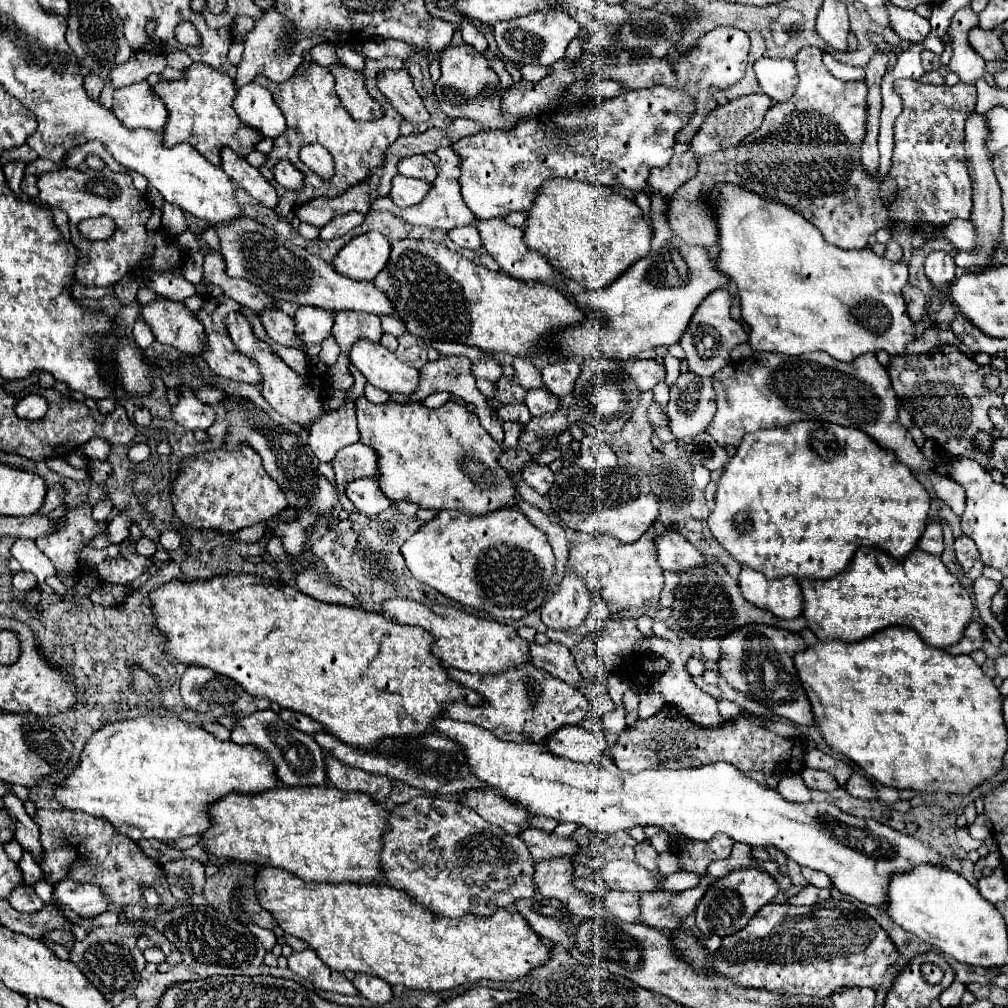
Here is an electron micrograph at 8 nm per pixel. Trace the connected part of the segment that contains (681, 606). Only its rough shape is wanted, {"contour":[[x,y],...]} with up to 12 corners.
{"contour":[[717,562],[681,574],[671,616],[695,638],[777,618]]}

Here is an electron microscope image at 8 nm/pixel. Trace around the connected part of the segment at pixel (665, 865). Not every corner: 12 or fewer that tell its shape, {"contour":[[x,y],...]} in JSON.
{"contour":[[663,852],[657,858],[661,874],[679,870],[677,854]]}

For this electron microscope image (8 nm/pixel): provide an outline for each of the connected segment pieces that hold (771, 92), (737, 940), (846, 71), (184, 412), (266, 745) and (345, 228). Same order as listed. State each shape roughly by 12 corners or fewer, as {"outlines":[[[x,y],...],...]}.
{"outlines":[[[789,58],[753,64],[757,82],[771,100],[795,94],[797,72]],[[847,900],[767,904],[713,968],[827,998],[899,960]],[[827,52],[823,62],[841,80],[865,78],[863,68],[841,64]],[[181,384],[173,418],[187,430],[207,430],[215,412]],[[273,710],[237,718],[235,744],[255,744],[287,786],[327,784],[313,736]],[[357,212],[337,216],[321,228],[319,238],[343,236],[365,216]]]}

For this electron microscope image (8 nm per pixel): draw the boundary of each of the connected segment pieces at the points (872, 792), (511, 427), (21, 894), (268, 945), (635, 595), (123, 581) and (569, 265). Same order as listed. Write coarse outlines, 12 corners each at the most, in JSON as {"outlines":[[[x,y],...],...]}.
{"outlines":[[[853,772],[845,790],[861,800],[877,798],[873,782]],[[503,422],[505,448],[515,448],[521,424]],[[31,886],[13,890],[9,904],[23,914],[45,906]],[[249,924],[249,930],[259,938],[265,950],[277,944],[277,936],[257,924]],[[653,530],[631,544],[589,538],[569,550],[613,612],[659,604]],[[119,554],[95,566],[101,582],[131,588],[151,558]],[[549,180],[525,244],[603,290],[651,250],[641,208]]]}

